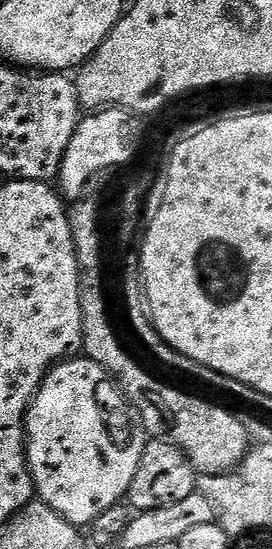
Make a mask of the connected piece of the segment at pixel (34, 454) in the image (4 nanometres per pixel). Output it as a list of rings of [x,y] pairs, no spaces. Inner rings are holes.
[[[72,356],[56,363],[44,377],[44,382],[28,405],[24,424],[28,447],[28,467],[36,485],[39,501],[61,514],[77,528],[88,528],[106,508],[117,505],[127,495],[130,480],[138,472],[138,460],[142,460],[146,431],[144,421],[136,407],[128,401],[123,389],[87,356]]]

